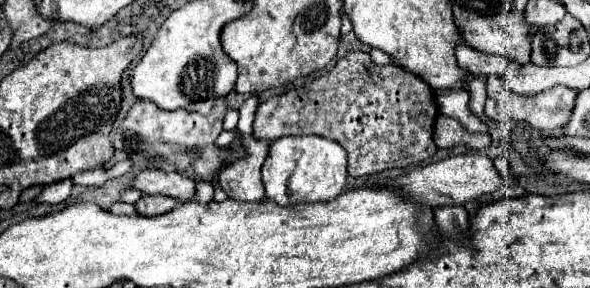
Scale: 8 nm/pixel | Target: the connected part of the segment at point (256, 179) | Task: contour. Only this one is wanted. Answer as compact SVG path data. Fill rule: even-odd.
M253 93L249 99L245 99L245 103L241 103L239 111L241 111L241 117L239 117L239 133L243 135L243 145L247 149L247 155L239 161L233 161L231 165L227 165L221 173L219 173L219 185L221 189L227 193L227 199L233 199L233 201L245 201L245 203L257 203L257 201L263 201L265 199L265 191L263 191L263 183L261 183L261 165L267 157L267 149L269 149L269 143L267 141L257 141L253 137L253 119L255 119L255 113L257 113L257 105L259 105L259 99L257 95Z

